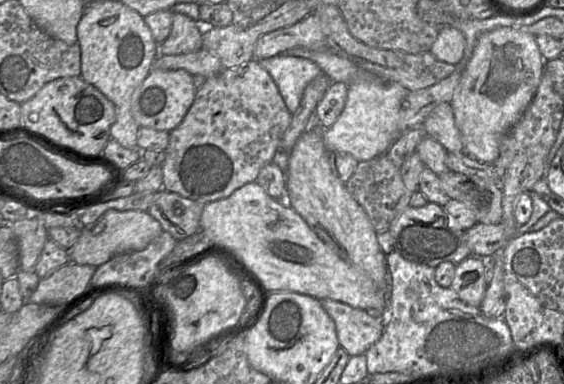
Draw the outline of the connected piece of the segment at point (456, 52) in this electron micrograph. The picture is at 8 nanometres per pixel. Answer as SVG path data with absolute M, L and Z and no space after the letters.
M441 26L430 52L440 61L456 65L462 62L465 48L466 40L459 29L453 26Z

